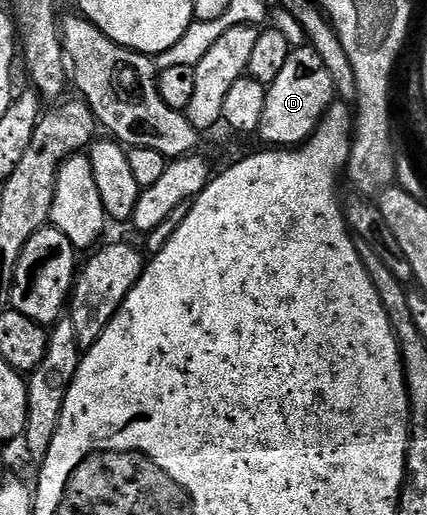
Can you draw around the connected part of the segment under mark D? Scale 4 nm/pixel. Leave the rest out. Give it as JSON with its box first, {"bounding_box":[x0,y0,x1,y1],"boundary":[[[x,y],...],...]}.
{"bounding_box":[259,44,335,148],"boundary":[[[306,44],[290,49],[287,64],[279,71],[279,77],[265,91],[267,104],[263,104],[263,120],[259,138],[273,148],[296,148],[308,142],[317,131],[321,117],[335,101],[331,72],[323,60],[319,60],[313,47]]]}

